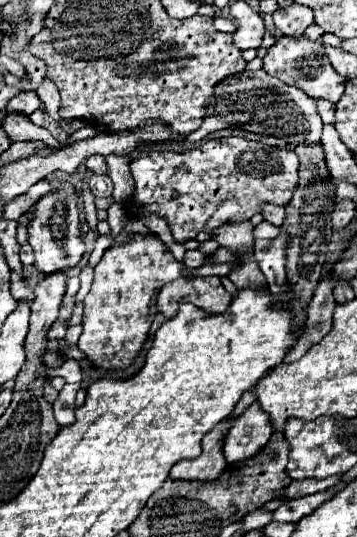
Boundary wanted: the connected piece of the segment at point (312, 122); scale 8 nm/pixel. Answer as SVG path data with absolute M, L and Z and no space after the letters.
M262 69L256 73L244 71L244 73L232 75L232 77L224 79L222 83L218 83L214 87L212 97L208 99L206 113L208 115L202 121L200 129L190 133L186 143L202 141L208 133L214 133L220 129L238 127L238 129L244 129L250 133L284 137L284 141L290 143L292 147L302 145L302 143L316 145L316 143L320 143L320 135L322 135L322 127L324 127L314 99L306 97L304 91L300 91L298 87L290 87L290 85L278 81L276 77L268 75Z

